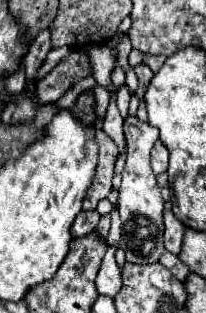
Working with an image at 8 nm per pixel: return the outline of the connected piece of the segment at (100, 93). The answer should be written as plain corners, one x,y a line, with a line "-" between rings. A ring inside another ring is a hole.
102,86
94,87
94,94
96,98
96,114
97,119
95,123
95,128
101,130
103,128
103,123
105,120
106,109
109,104
110,95
108,90

